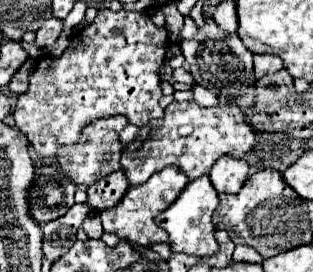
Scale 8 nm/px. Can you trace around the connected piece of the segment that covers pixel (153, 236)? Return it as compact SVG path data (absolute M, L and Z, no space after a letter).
M177 167L161 169L143 185L129 187L129 191L119 201L119 205L99 213L99 217L103 221L103 229L107 233L117 235L119 239L125 239L129 243L137 243L141 247L149 247L151 243L165 243L167 233L163 229L159 229L159 225L155 225L155 217L157 217L157 213L165 211L179 197L179 193L185 189L187 183L189 183L189 179Z

